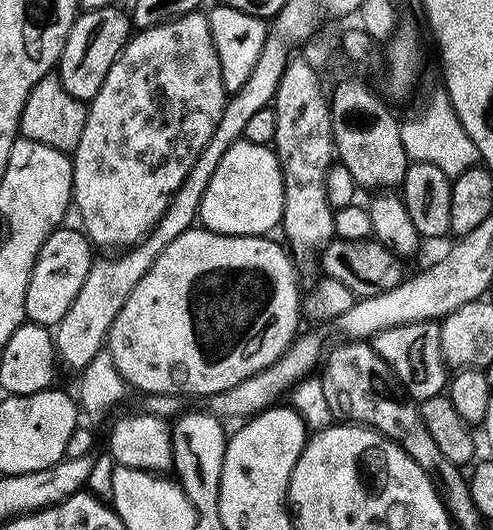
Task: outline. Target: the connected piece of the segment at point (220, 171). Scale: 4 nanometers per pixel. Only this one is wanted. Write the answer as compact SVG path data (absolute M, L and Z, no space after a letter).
M244 138L233 144L221 157L213 177L209 177L197 219L219 235L266 236L274 227L276 230L283 221L283 178L274 150L268 145L253 145Z

